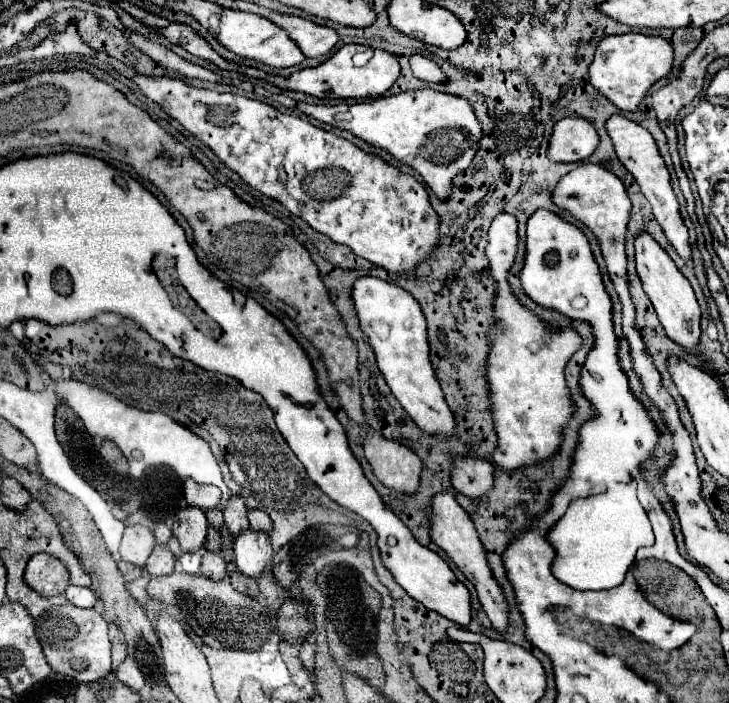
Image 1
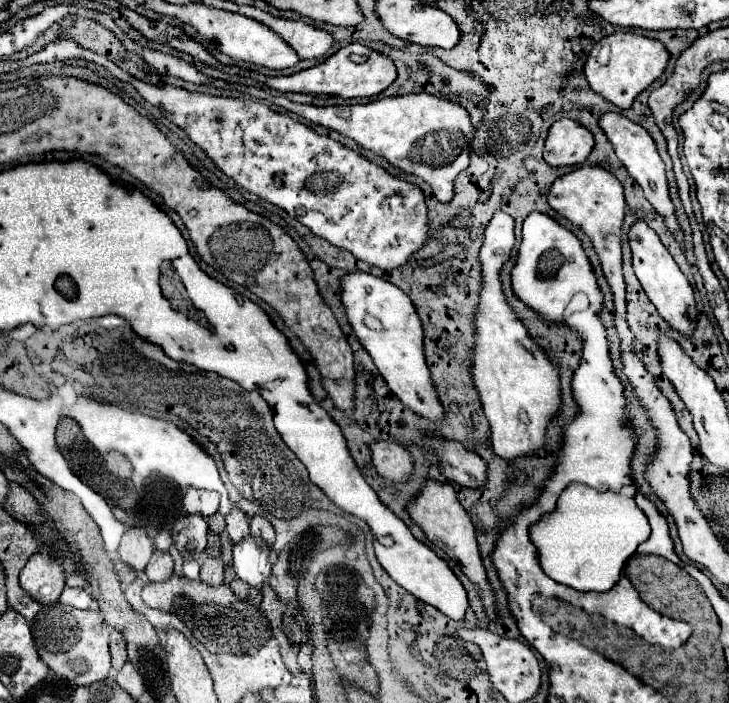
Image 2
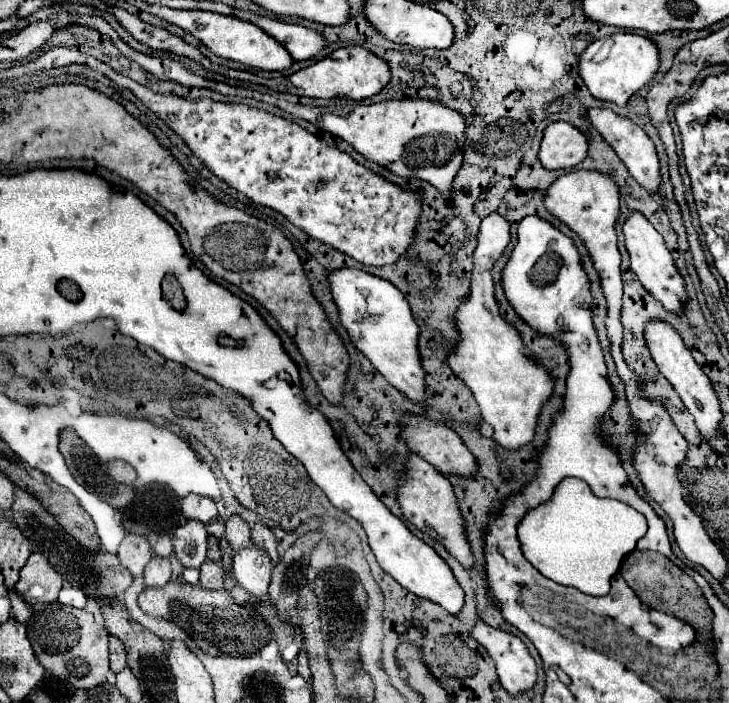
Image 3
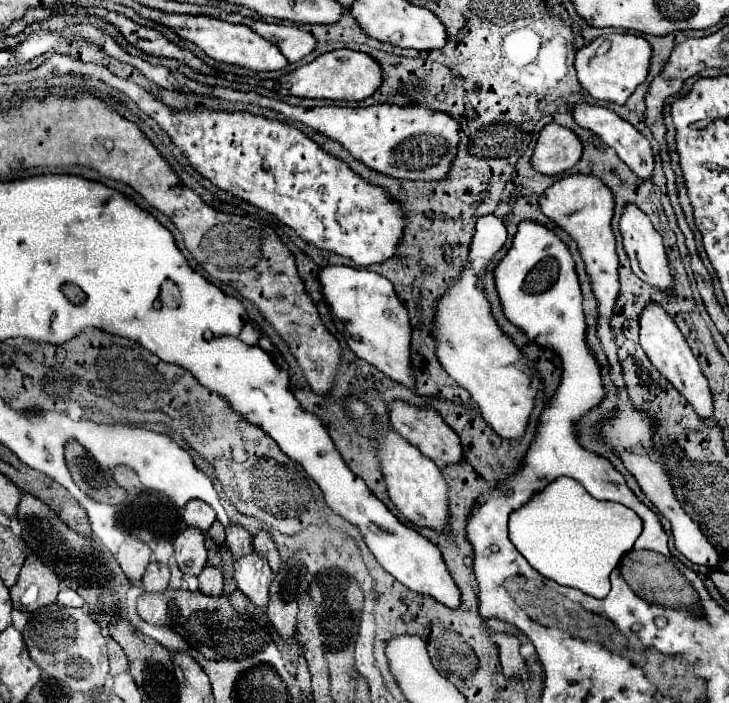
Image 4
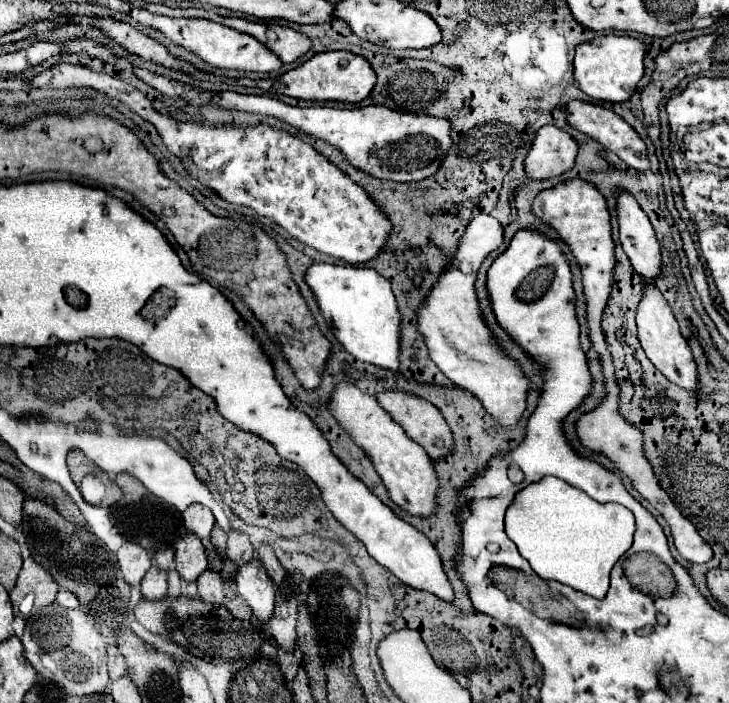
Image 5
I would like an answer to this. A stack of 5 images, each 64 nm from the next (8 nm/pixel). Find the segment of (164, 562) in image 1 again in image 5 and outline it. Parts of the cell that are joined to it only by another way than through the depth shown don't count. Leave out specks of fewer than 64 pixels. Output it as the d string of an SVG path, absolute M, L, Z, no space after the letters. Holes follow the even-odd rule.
M152 566L148 572L146 572L146 576L144 576L144 580L142 580L142 596L144 598L160 598L160 596L166 596L166 588L168 588L168 584L166 584L166 578L168 578L168 572L166 570L160 570L158 566Z

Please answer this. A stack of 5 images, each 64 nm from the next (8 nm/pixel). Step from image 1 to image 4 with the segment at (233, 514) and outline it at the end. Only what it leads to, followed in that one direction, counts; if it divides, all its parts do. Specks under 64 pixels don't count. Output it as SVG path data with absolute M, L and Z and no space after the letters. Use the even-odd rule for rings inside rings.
M230 524L226 528L226 546L242 546L242 554L252 552L252 536L240 524Z

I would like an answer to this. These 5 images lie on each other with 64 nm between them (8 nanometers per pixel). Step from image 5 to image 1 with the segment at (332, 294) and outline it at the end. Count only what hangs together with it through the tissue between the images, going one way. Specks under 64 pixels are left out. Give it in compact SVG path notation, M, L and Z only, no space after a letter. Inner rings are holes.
M364 276L354 282L352 300L360 318L360 326L374 348L378 368L412 422L430 436L454 438L456 420L444 400L444 392L430 364L426 318L418 300L404 288L372 276Z

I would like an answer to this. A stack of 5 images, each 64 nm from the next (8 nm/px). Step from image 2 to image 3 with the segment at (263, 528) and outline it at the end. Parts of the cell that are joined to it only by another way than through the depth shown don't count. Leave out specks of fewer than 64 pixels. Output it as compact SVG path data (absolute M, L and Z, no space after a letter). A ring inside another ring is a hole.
M256 522L254 528L252 528L252 542L260 548L264 548L272 562L278 560L278 552L276 552L276 538L274 538L274 532L264 524L264 522Z

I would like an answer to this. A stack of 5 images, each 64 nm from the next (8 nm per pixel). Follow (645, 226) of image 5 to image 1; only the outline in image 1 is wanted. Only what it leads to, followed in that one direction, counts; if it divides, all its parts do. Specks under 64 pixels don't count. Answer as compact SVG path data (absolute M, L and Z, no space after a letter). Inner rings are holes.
M646 232L636 238L636 270L642 280L644 292L652 300L658 320L666 332L666 336L680 344L692 356L700 356L700 306L696 302L694 290L690 282L676 268L672 258L664 252L664 248Z

